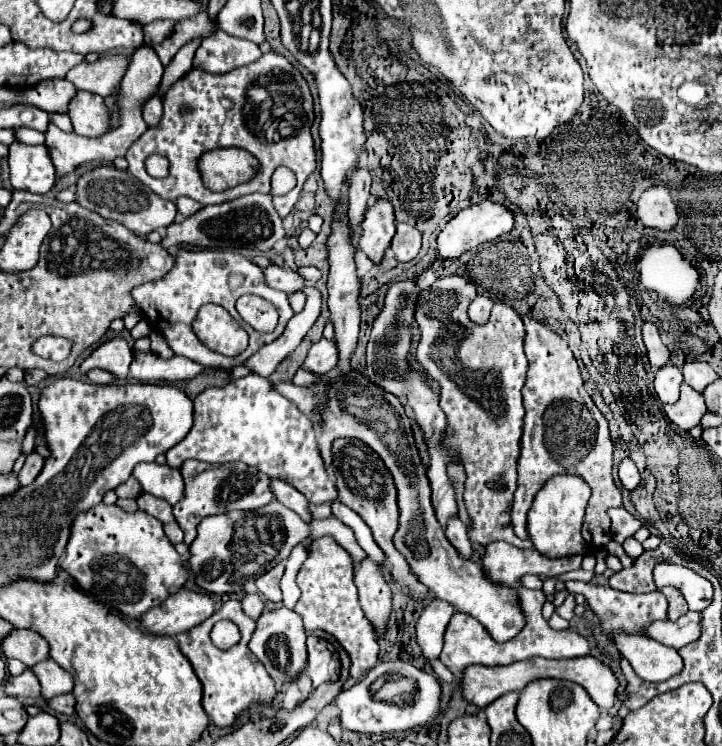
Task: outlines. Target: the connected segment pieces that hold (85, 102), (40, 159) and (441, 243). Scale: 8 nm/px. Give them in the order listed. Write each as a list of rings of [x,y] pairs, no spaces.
[[[77,90],[77,96],[69,102],[69,118],[73,122],[73,130],[89,138],[105,134],[109,126],[109,112],[103,98],[85,90]]]
[[[13,142],[9,146],[9,166],[13,188],[47,194],[55,182],[55,166],[45,144],[29,146]]]
[[[483,200],[483,202],[479,202],[479,204],[473,204],[473,206],[465,208],[465,210],[461,210],[461,212],[443,228],[443,232],[441,232],[439,238],[437,238],[437,248],[439,248],[437,258],[441,258],[441,260],[445,260],[445,258],[459,258],[463,252],[473,250],[473,248],[477,248],[479,244],[489,242],[489,240],[495,240],[495,238],[499,238],[501,234],[509,232],[509,230],[513,228],[513,224],[515,224],[515,214],[513,214],[507,206],[503,206],[503,204],[499,204],[499,202],[493,202],[493,200]]]

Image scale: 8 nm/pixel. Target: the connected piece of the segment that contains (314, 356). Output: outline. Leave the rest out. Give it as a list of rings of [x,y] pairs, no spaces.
[[[321,338],[317,344],[311,346],[303,366],[313,374],[327,374],[331,368],[337,366],[337,360],[337,344],[333,340]]]

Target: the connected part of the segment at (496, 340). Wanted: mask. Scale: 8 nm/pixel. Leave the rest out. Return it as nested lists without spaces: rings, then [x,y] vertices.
[[[441,276],[435,280],[431,288],[419,292],[415,322],[421,330],[421,342],[415,350],[415,360],[421,364],[425,374],[439,382],[441,386],[441,410],[447,416],[447,430],[443,436],[443,448],[449,450],[451,456],[457,456],[465,470],[465,508],[471,520],[471,528],[467,532],[473,544],[487,546],[495,540],[505,540],[517,548],[533,548],[531,542],[521,540],[513,532],[513,524],[509,520],[509,508],[513,502],[513,492],[517,488],[517,458],[519,458],[519,438],[523,428],[523,404],[521,404],[521,388],[525,384],[527,358],[523,352],[523,336],[525,328],[521,316],[507,304],[497,302],[491,310],[491,318],[485,326],[475,326],[467,318],[467,308],[473,296],[477,296],[477,286],[465,276]]]

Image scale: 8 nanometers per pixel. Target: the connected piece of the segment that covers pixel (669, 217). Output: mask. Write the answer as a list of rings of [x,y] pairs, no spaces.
[[[665,186],[647,188],[637,202],[637,218],[649,228],[671,230],[679,216],[669,190]]]

